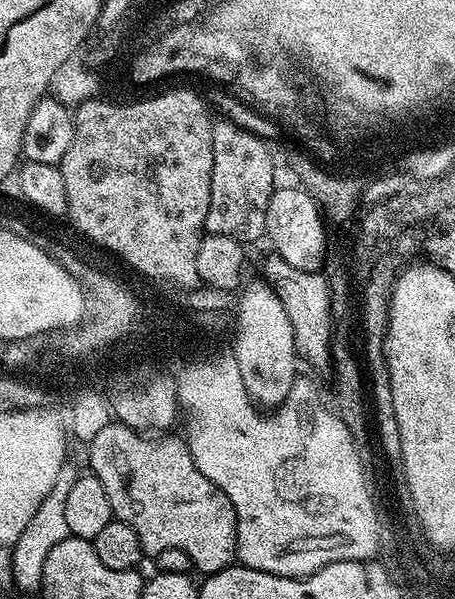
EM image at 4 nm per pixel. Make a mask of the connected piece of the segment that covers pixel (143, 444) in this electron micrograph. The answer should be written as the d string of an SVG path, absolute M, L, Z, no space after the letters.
M117 420L111 421L88 443L89 469L98 477L100 484L104 484L115 519L128 524L128 528L140 536L143 555L157 556L167 548L180 548L180 552L188 552L188 556L192 556L197 573L209 576L235 565L238 553L236 508L232 508L232 500L228 500L226 493L212 484L200 468L196 468L189 445L183 439L181 442L178 438L166 437L170 436L147 436Z

